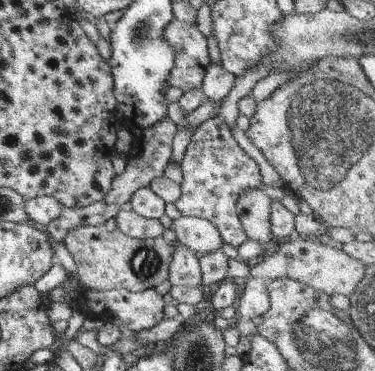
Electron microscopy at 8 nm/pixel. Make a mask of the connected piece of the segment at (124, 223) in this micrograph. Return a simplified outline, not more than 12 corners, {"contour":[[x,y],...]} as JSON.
{"contour":[[123,207],[114,215],[116,229],[135,239],[162,236],[160,221]]}

